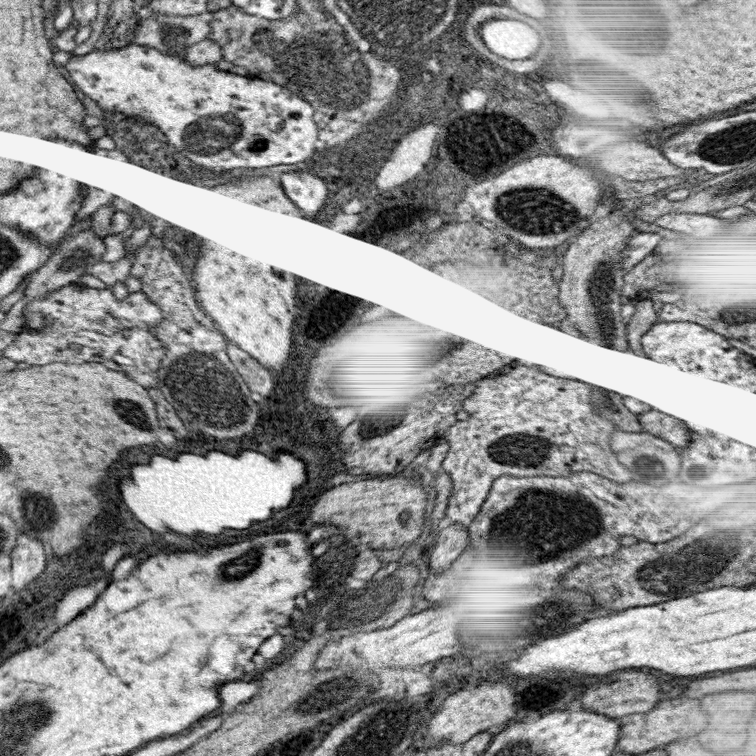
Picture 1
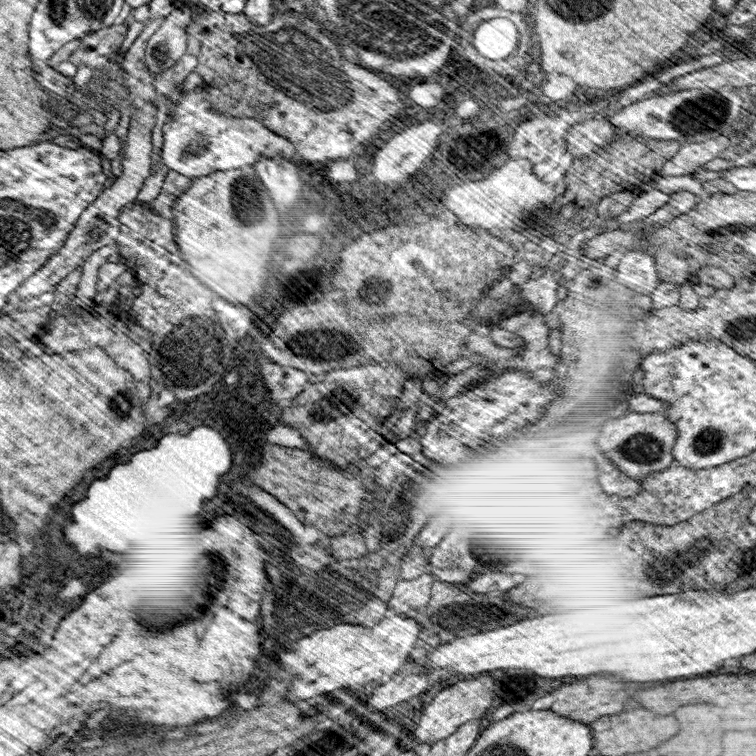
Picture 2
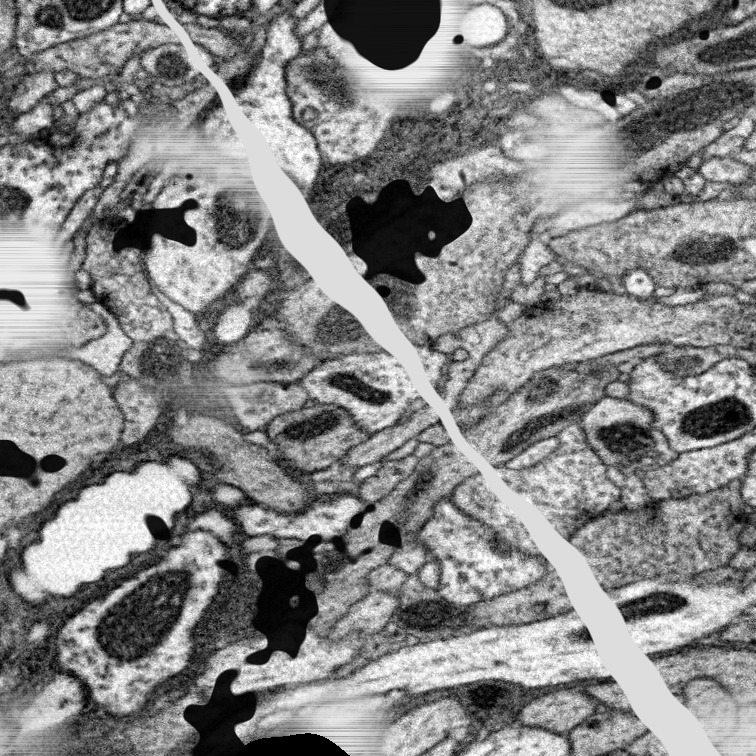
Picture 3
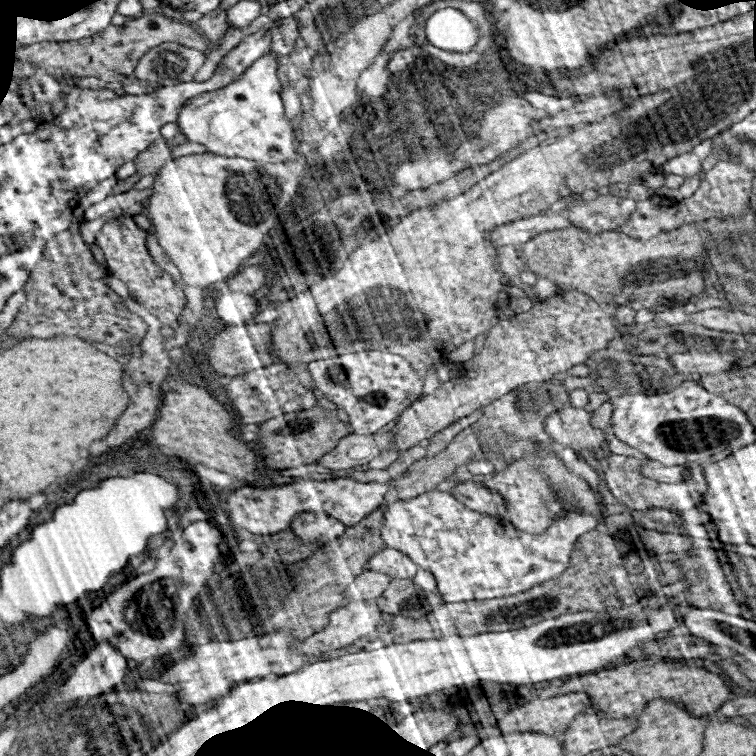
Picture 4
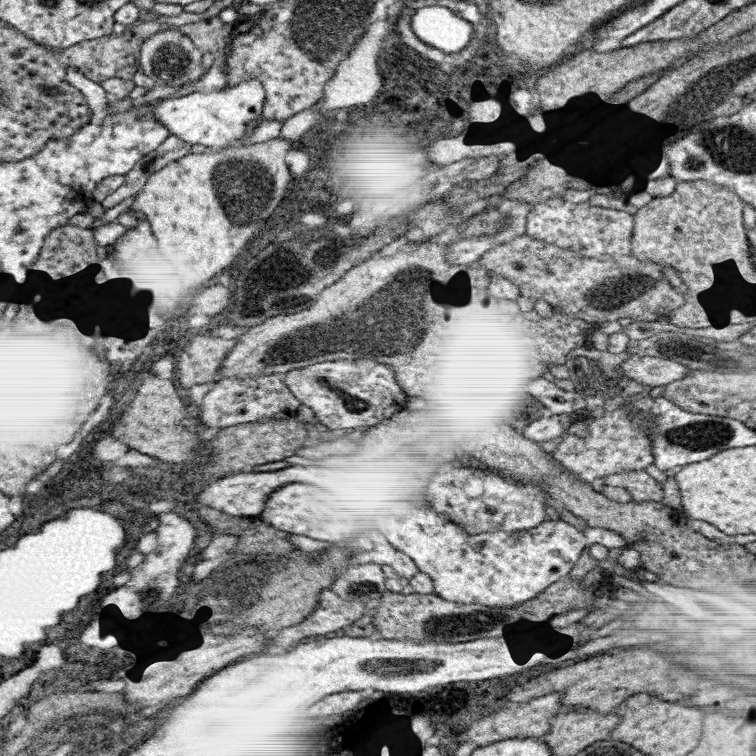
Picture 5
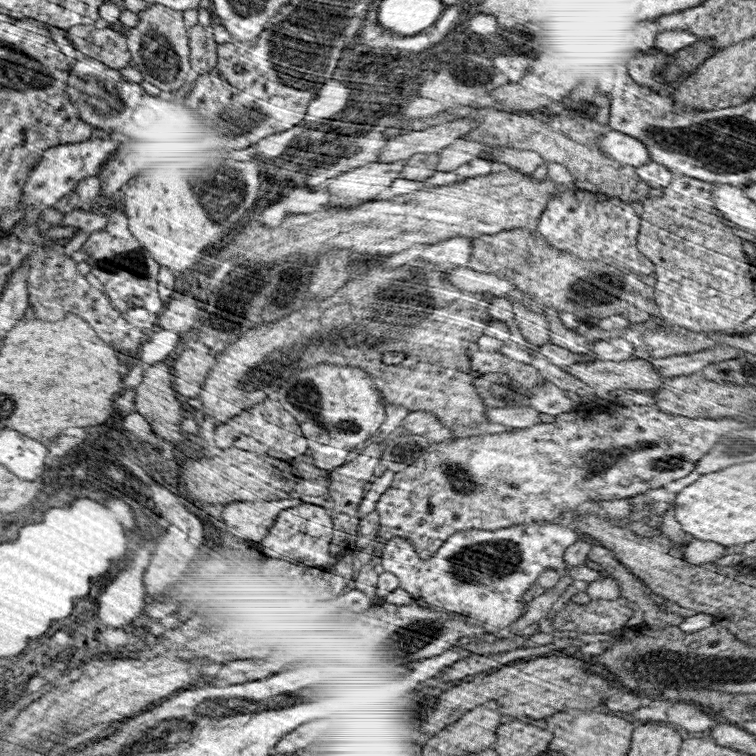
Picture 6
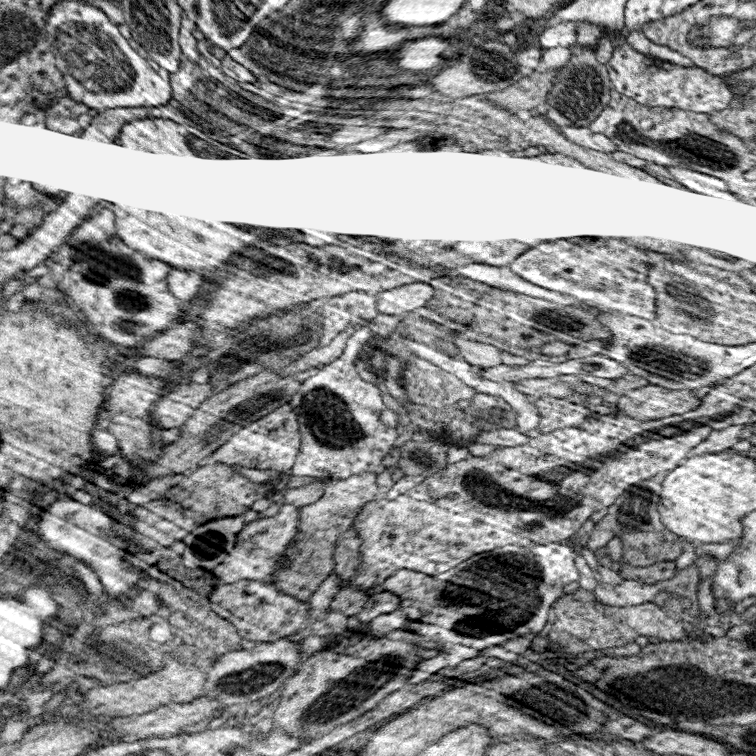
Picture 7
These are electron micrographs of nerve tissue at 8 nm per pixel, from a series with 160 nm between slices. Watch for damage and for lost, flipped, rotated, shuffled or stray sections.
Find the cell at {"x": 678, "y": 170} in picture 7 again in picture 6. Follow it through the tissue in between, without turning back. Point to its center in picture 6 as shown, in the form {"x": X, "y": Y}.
{"x": 735, "y": 205}

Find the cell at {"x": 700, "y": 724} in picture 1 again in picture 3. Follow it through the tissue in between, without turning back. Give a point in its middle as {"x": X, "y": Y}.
{"x": 598, "y": 735}

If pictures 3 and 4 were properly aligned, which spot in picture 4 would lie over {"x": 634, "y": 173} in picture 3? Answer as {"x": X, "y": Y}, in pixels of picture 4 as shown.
{"x": 619, "y": 183}

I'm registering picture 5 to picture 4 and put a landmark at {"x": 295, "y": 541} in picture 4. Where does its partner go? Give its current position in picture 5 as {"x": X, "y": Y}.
{"x": 299, "y": 522}

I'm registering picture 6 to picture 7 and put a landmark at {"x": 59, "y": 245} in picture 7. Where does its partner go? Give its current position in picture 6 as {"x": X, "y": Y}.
{"x": 72, "y": 234}

